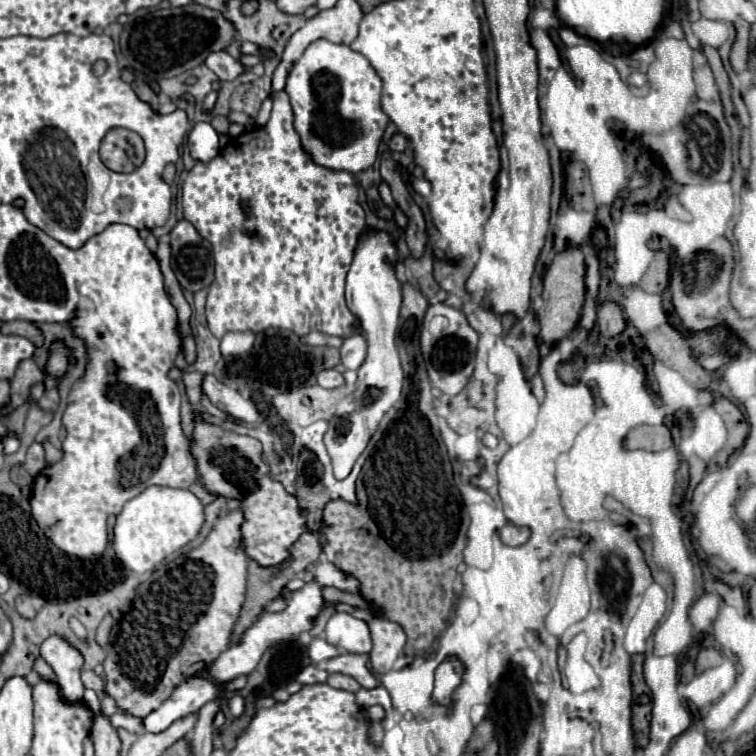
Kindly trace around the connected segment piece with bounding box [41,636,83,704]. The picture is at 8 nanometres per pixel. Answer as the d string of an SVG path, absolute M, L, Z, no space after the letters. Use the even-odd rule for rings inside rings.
M51 636L41 644L41 656L45 662L51 664L51 668L57 674L57 684L65 692L65 698L69 702L81 702L83 700L83 682L81 682L81 666L83 656L65 644L59 636Z

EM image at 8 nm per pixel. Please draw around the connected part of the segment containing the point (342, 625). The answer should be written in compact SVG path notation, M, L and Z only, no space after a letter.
M337 612L329 618L325 626L325 640L355 654L369 654L371 650L371 634L367 624L347 612Z

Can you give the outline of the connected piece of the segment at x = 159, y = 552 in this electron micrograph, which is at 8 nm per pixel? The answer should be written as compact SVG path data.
M153 486L123 506L115 524L113 548L125 568L133 572L149 572L155 570L169 554L195 540L203 522L203 504L193 492Z

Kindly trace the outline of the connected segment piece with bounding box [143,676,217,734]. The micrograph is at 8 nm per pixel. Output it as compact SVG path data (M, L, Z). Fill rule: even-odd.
M191 676L173 690L171 698L165 704L161 704L157 710L153 710L143 718L143 728L145 732L155 732L155 734L163 732L175 720L185 718L189 714L197 714L201 706L213 698L217 698L215 684L207 678Z

